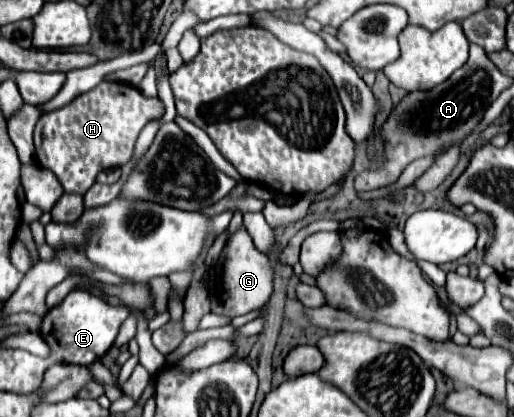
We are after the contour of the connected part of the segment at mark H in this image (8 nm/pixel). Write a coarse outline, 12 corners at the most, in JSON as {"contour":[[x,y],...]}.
{"contour":[[102,81],[38,119],[36,159],[66,193],[132,159],[164,103]]}

